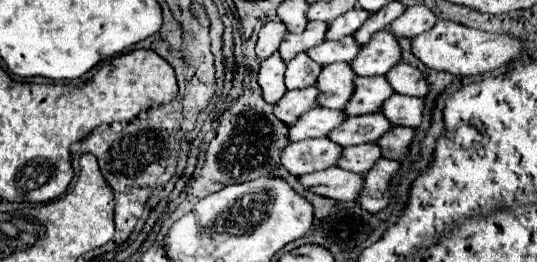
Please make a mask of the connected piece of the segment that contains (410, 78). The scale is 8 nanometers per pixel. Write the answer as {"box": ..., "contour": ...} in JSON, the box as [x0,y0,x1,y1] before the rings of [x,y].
{"box":[384,63,428,97],"contour":[[[398,63],[384,77],[394,89],[394,93],[408,95],[408,97],[424,97],[428,93],[428,83],[424,75],[412,65]]]}

